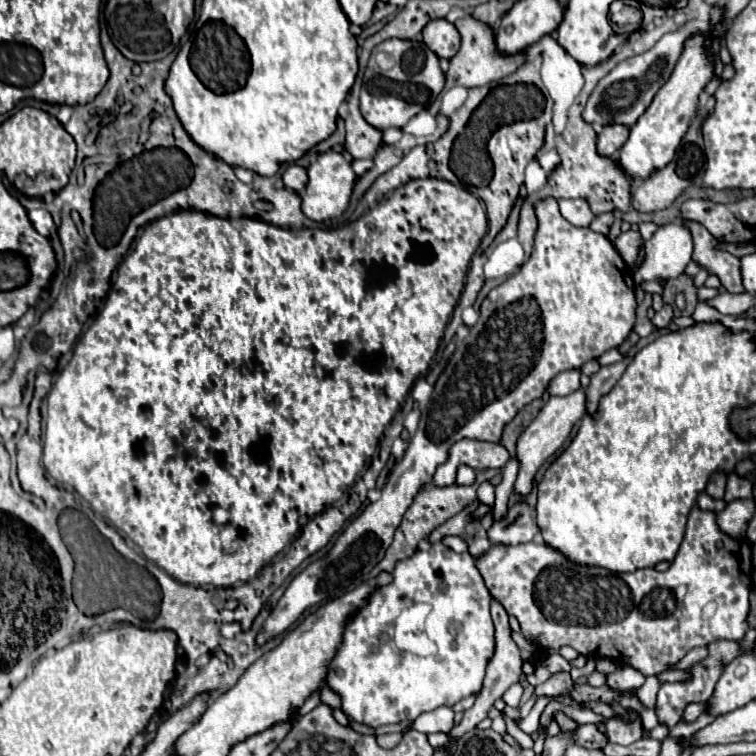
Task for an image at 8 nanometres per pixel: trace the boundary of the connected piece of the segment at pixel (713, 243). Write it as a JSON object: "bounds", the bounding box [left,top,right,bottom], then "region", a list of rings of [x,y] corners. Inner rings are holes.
{"bounds":[683,220,745,294],"region":[[[685,220],[683,226],[693,236],[693,260],[709,274],[717,276],[727,292],[731,294],[745,292],[743,280],[741,280],[741,260],[729,254],[727,250],[719,250],[717,238],[711,236],[703,224]]]}

